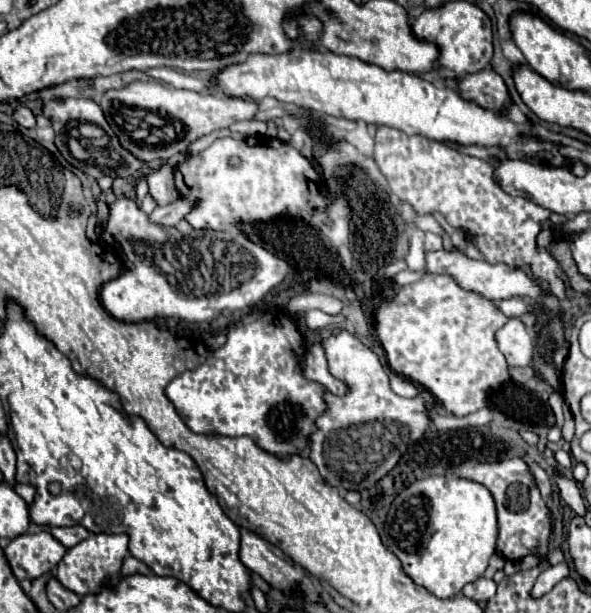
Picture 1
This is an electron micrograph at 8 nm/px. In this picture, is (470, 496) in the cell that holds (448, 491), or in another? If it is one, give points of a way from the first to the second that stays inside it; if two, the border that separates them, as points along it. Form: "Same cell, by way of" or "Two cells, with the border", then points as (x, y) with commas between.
Same cell, by way of (460, 499)

